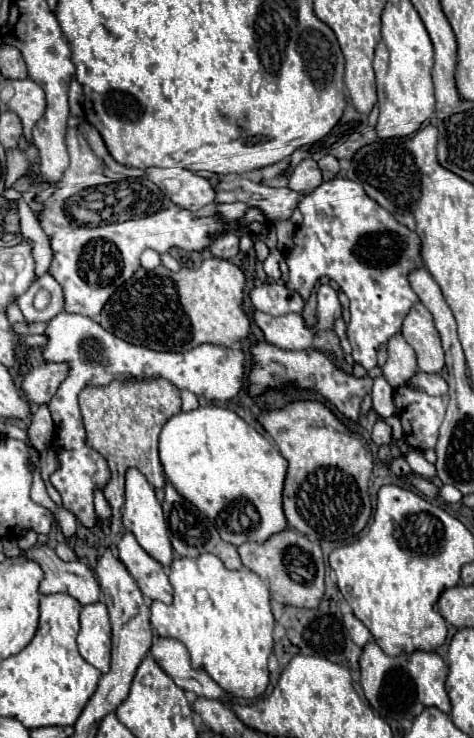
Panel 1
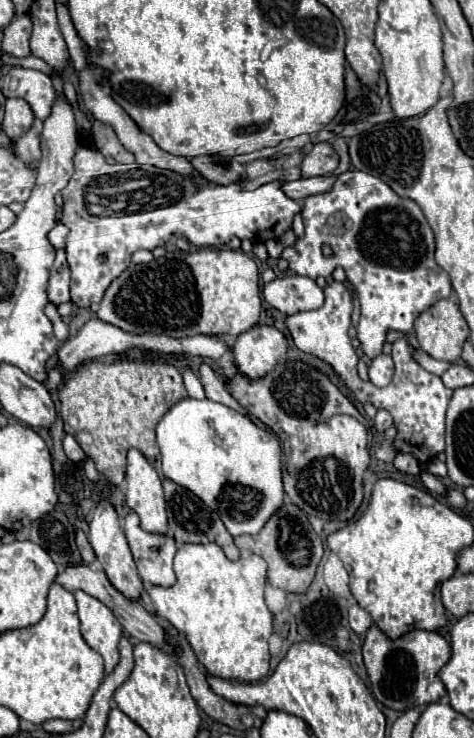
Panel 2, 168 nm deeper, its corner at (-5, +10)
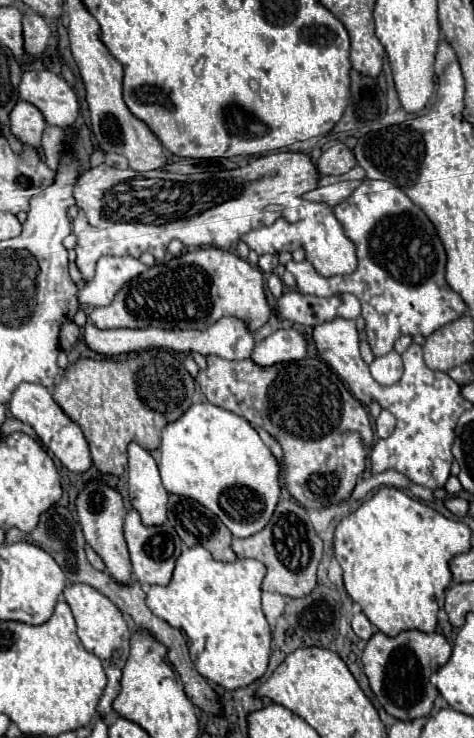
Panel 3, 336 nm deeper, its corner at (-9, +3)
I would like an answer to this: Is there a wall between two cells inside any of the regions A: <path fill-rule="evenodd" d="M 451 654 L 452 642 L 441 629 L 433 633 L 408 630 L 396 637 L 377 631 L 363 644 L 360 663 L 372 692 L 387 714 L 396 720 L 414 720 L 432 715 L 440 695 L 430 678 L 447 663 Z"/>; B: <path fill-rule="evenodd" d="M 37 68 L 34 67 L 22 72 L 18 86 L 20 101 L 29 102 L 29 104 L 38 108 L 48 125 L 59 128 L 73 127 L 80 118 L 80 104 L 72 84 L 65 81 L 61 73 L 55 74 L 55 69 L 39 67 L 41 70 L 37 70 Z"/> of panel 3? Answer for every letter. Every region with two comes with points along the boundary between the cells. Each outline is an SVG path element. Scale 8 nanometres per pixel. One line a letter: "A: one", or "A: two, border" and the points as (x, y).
A: one
B: one

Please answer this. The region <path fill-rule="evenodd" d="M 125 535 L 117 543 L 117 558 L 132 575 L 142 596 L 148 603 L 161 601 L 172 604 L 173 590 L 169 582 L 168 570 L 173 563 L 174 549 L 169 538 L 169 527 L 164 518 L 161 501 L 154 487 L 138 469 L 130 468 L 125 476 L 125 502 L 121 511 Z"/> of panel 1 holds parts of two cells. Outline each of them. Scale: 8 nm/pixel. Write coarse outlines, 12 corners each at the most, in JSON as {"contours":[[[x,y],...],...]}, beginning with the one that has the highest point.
{"contours":[[[138,469],[125,476],[125,532],[169,570],[161,501]],[[133,533],[117,543],[118,560],[148,603],[172,604],[168,571]]]}

